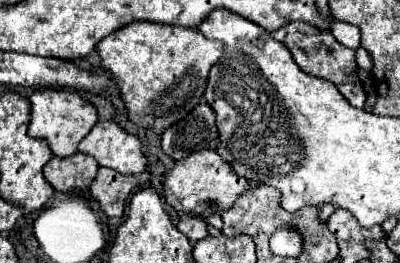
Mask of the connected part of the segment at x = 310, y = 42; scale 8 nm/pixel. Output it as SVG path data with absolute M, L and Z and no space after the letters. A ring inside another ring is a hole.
M290 22L282 28L278 28L276 32L272 32L270 36L274 36L278 42L282 42L294 62L310 76L318 76L322 80L330 80L338 90L340 94L354 106L354 108L362 108L364 106L364 90L362 90L362 84L360 84L360 78L358 78L358 66L356 66L356 58L354 58L354 50L342 46L334 36L332 32L320 32L316 30L314 26L306 24L306 22Z

